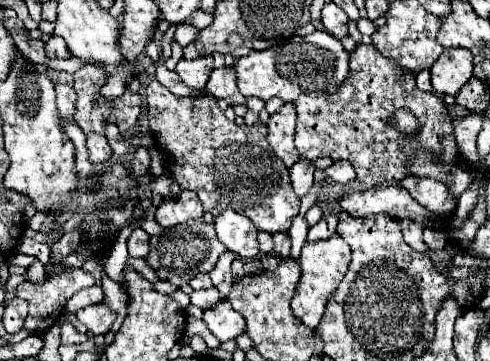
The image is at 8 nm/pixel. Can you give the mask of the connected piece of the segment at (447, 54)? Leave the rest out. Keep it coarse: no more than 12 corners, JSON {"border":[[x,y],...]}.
{"border":[[445,49],[431,67],[433,89],[457,95],[473,75],[467,49]]}

